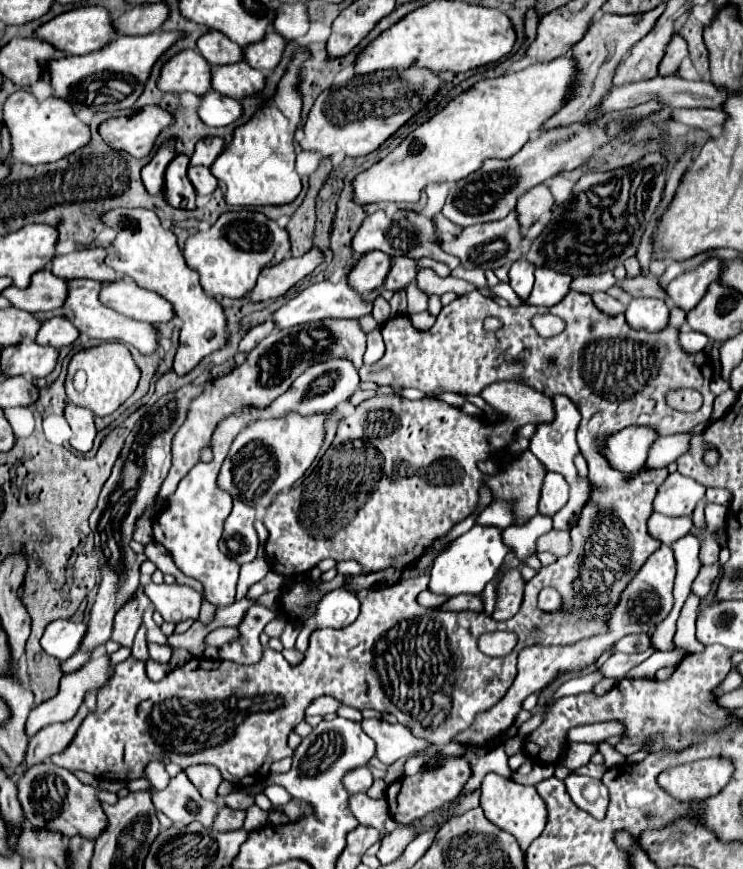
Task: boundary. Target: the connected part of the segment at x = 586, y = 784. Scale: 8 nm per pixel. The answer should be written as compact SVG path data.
M572 773L566 779L566 787L580 809L588 811L596 819L604 819L604 813L608 809L608 789L600 779L580 777Z

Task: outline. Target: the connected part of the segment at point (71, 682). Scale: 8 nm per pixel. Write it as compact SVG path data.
M96 655L92 661L88 661L82 669L76 673L64 675L60 681L60 689L56 697L36 705L26 721L26 733L32 737L38 733L42 727L58 721L68 721L76 715L78 707L82 705L84 693L88 689L98 689L108 681L110 677L110 667L108 667L108 655Z

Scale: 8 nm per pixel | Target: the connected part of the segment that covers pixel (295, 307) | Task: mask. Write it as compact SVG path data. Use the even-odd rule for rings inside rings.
M342 279L340 283L314 283L310 287L306 287L304 291L300 291L294 299L290 299L288 303L284 303L278 311L272 313L272 323L276 329L286 329L286 327L294 327L294 325L302 325L302 323L312 323L312 321L320 321L320 319L328 319L328 317L342 317L342 319L360 319L364 315L372 313L372 303L364 301L362 295L358 295L354 289L350 289L346 285L346 279Z

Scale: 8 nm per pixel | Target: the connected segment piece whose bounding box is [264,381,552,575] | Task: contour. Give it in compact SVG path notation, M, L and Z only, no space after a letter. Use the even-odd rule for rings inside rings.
M516 381L494 383L486 387L480 397L502 413L498 423L486 425L478 417L464 417L460 408L434 397L410 401L396 395L374 395L374 399L362 401L352 415L342 417L332 445L322 455L314 471L296 489L292 487L288 493L280 493L266 511L264 525L270 533L266 541L266 563L270 569L280 575L306 573L328 557L334 561L358 561L364 573L376 573L390 567L410 567L422 557L422 551L430 549L438 539L446 537L456 523L464 521L478 509L482 485L492 491L494 499L514 501L514 525L528 523L538 512L540 487L546 475L540 459L530 451L522 451L516 459L502 465L498 473L484 475L478 473L478 457L488 457L492 447L496 443L500 445L500 441L502 447L508 445L520 425L550 421L552 399Z

